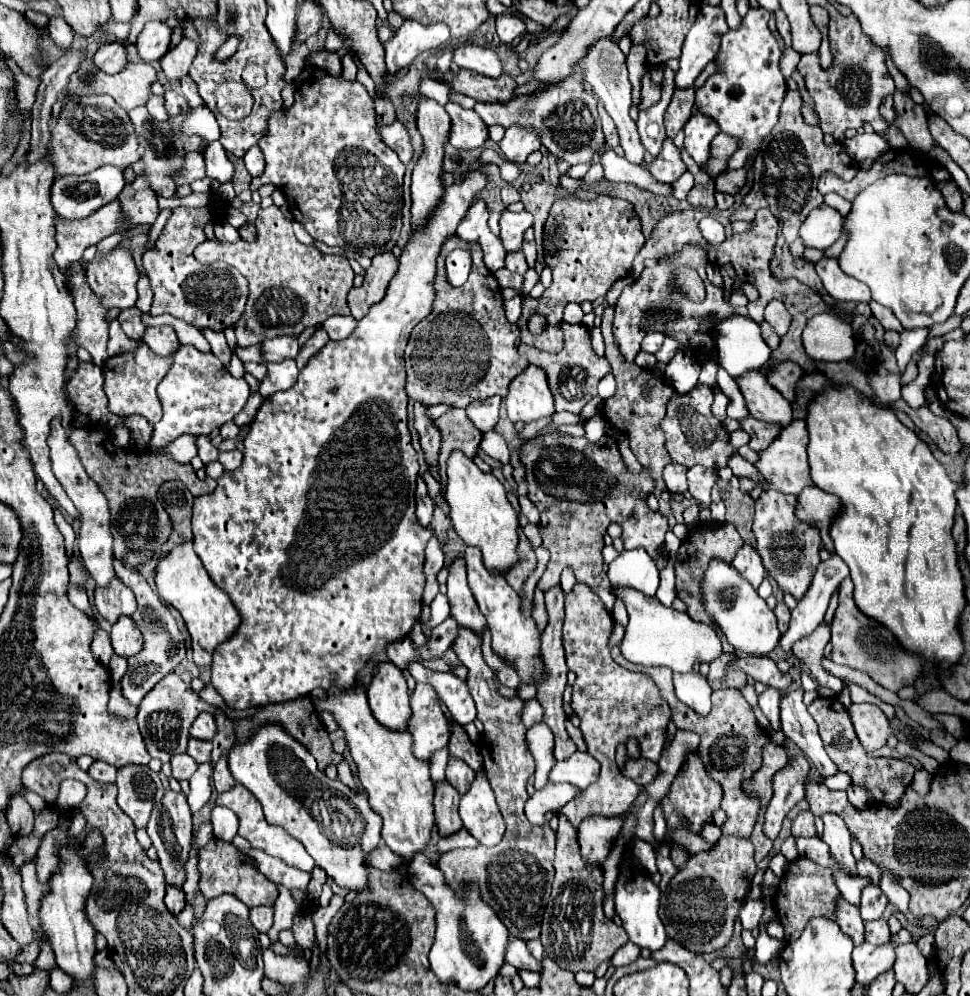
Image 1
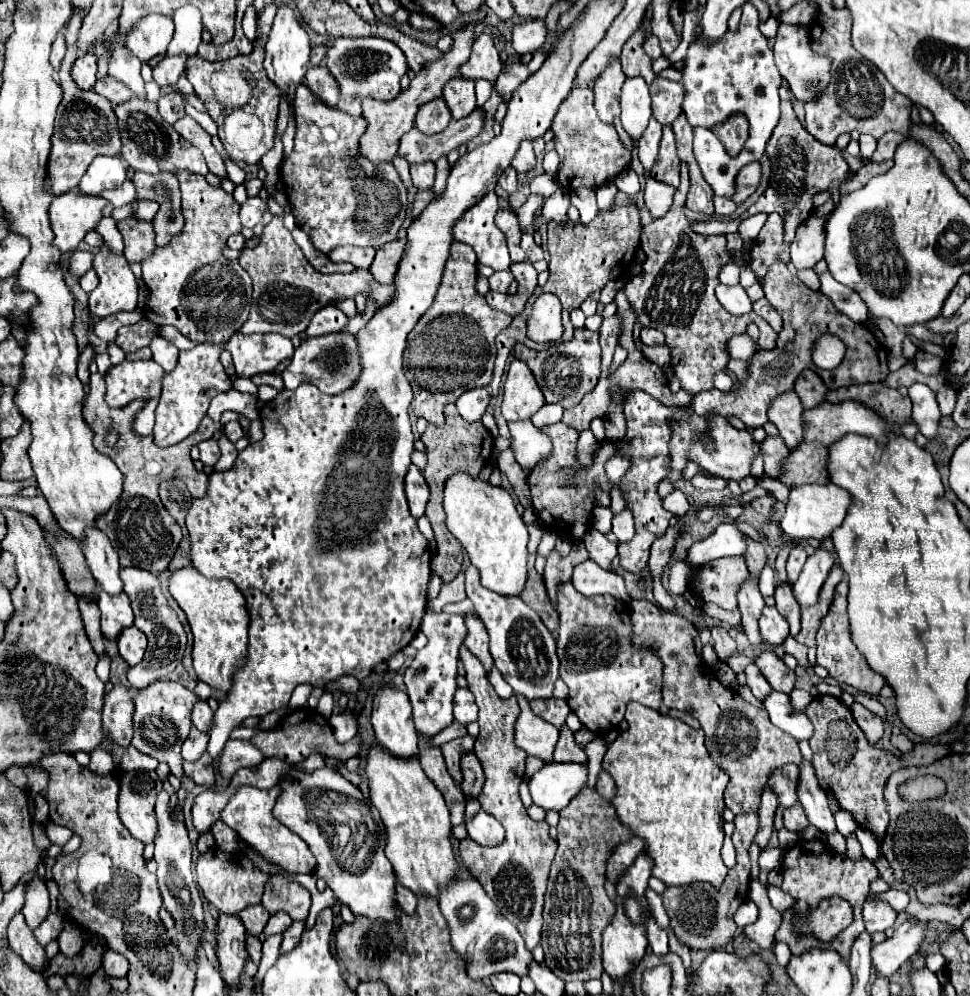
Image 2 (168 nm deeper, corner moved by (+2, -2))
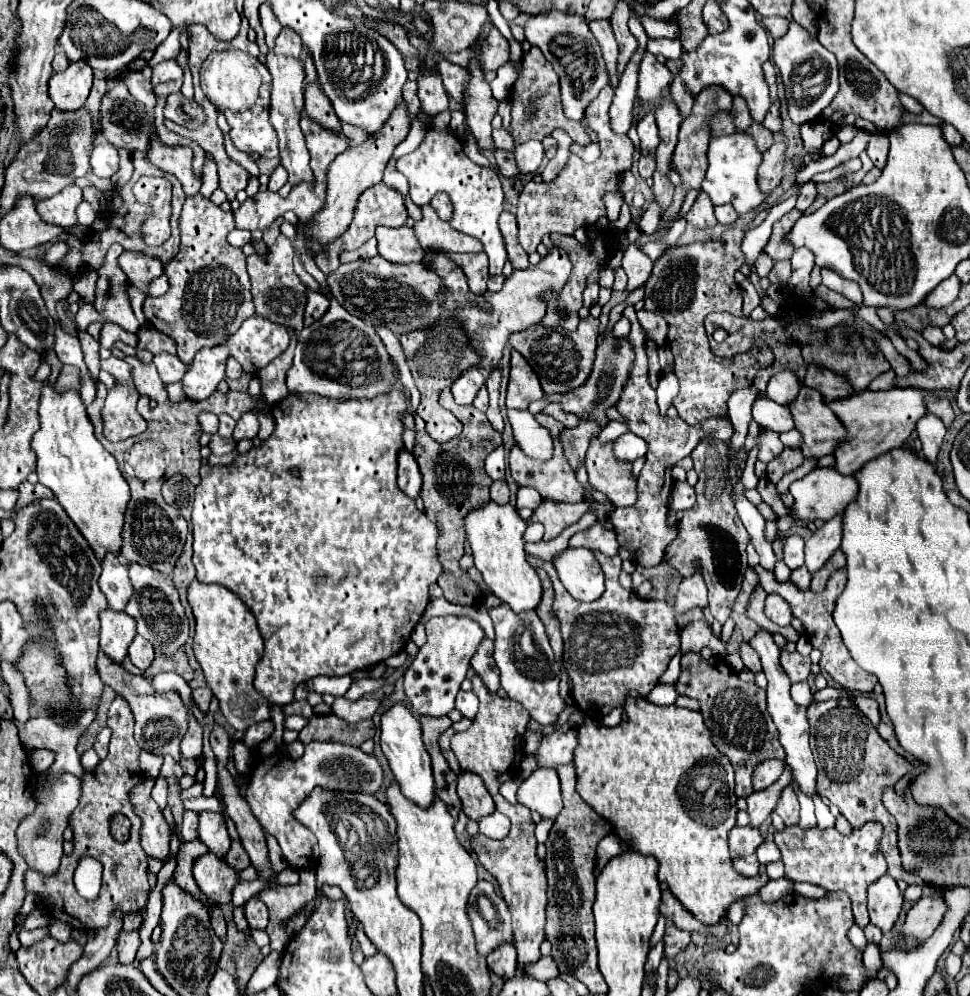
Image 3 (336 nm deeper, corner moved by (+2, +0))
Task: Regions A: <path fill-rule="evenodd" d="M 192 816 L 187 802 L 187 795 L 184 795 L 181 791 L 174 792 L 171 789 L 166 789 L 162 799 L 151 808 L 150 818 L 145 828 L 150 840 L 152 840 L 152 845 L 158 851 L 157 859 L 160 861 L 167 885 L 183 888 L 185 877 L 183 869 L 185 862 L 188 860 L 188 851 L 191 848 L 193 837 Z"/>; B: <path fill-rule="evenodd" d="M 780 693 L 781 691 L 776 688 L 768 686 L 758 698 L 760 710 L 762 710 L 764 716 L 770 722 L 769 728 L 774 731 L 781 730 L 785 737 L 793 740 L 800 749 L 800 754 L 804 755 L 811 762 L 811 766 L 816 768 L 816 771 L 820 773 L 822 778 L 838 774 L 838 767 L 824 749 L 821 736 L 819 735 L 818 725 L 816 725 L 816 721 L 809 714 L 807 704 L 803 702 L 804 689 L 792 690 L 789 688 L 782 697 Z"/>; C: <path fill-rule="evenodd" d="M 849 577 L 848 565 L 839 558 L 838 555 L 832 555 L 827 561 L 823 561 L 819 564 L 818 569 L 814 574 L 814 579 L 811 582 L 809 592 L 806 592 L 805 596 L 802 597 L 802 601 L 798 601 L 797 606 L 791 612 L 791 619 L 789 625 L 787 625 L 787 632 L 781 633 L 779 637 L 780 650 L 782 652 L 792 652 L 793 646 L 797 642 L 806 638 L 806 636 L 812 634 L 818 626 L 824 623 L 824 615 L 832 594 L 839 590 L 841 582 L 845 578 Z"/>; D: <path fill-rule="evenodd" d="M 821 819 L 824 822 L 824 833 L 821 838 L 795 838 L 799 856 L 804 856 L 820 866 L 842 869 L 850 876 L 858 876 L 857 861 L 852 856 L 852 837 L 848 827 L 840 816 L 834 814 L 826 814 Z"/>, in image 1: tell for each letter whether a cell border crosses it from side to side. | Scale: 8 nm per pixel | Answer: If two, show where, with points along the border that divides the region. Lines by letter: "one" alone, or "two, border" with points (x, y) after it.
A: one
B: two, border (781, 697), (779, 702), (779, 724), (781, 729)
C: one
D: two, border (821, 838), (829, 851), (830, 858), (840, 868)

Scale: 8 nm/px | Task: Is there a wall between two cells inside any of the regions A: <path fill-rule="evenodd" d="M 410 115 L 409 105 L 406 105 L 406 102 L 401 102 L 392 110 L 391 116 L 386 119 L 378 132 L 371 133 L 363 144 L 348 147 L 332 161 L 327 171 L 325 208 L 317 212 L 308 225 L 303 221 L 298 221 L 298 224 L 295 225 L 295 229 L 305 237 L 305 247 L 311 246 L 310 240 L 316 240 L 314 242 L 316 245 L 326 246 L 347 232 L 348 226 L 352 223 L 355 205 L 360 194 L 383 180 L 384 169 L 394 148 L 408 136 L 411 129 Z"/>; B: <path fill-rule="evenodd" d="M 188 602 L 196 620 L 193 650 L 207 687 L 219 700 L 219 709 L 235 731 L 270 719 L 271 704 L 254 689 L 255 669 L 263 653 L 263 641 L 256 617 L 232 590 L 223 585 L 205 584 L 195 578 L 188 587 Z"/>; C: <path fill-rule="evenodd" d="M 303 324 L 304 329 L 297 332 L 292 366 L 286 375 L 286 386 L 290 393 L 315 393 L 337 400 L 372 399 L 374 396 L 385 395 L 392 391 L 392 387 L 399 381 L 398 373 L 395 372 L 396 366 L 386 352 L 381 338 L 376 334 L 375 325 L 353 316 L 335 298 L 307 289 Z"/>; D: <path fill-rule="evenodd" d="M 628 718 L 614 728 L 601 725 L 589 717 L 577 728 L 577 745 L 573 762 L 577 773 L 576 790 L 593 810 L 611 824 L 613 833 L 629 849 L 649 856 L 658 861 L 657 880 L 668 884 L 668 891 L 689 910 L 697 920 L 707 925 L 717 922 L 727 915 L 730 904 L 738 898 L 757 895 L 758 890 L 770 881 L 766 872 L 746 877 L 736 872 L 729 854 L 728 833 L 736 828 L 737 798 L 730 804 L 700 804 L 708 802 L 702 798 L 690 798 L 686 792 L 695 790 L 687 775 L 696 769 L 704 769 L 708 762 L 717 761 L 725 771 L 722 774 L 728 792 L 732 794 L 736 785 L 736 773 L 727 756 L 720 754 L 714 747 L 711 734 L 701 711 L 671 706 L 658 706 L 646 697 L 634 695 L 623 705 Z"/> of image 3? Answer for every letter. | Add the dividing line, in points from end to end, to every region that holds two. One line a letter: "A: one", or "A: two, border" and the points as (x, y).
A: one
B: one
C: two, border (329, 296), (327, 310), (313, 323), (304, 327)
D: one

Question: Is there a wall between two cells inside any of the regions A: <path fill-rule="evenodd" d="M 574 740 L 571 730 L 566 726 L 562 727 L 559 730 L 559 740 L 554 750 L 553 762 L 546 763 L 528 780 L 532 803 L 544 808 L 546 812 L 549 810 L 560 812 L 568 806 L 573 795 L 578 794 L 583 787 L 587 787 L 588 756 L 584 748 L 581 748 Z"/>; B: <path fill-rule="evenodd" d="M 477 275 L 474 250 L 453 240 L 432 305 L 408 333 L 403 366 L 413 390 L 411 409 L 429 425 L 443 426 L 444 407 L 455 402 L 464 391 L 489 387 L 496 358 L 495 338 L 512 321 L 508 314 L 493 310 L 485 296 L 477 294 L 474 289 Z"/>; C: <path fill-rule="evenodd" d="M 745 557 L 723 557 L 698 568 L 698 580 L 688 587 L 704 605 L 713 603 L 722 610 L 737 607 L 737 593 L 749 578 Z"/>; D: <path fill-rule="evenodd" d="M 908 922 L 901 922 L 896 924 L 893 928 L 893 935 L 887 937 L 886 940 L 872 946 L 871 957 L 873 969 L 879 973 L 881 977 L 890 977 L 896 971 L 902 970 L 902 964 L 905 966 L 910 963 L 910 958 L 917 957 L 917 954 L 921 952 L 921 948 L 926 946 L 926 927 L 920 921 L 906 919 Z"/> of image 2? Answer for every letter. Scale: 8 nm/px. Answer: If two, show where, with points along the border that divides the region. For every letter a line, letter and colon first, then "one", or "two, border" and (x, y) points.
A: two, border (553, 762), (575, 762), (586, 767)
B: one
C: one
D: one

